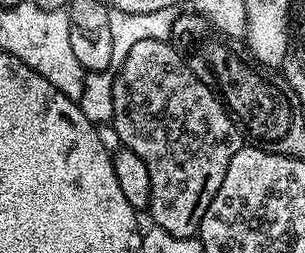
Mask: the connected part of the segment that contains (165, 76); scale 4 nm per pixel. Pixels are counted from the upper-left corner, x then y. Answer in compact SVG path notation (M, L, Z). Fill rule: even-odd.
M142 39L141 42L135 43L124 61L118 65L118 71L120 74L117 72L112 82L113 115L110 125L111 128L116 128L116 133L120 136L119 144L123 148L134 151L134 155L138 155L142 163L146 163L146 171L150 171L150 203L147 212L152 213L151 224L175 237L196 237L200 231L202 215L206 215L206 207L210 207L214 195L218 195L218 187L222 187L222 179L226 179L226 167L230 167L230 159L234 159L234 155L242 147L241 126L237 124L224 102L214 92L213 86L203 76L196 77L195 71L184 62L183 55L168 41Z

